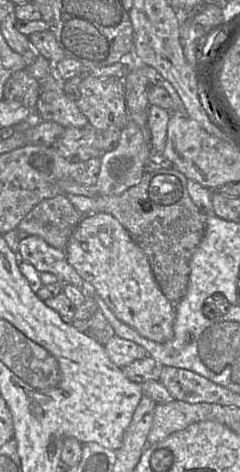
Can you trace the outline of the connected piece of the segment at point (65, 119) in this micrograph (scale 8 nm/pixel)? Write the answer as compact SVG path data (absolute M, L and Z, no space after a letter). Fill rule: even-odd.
M41 91L37 100L37 117L43 121L56 122L64 128L89 125L76 102L64 91Z

